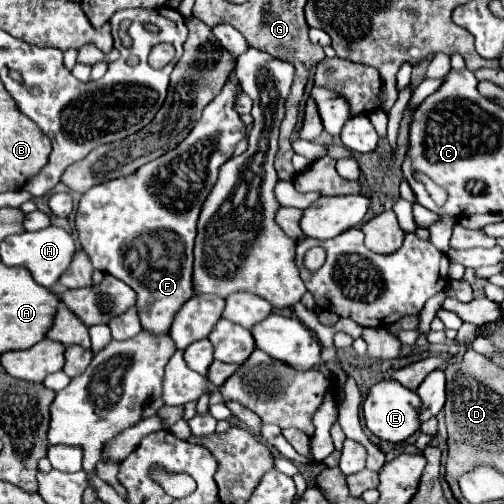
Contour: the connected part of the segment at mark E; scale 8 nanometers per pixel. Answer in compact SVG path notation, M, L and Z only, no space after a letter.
M382 380L382 382L374 384L366 394L362 410L364 410L366 428L374 436L388 440L388 442L404 442L408 436L412 436L420 428L420 422L418 422L420 398L416 392L404 388L396 380Z

